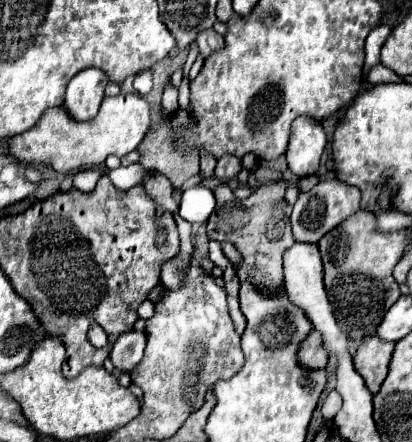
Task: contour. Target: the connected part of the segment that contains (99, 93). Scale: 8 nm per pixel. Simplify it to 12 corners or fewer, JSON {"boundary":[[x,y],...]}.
{"boundary":[[98,68],[78,72],[64,106],[76,120],[98,114],[108,76]]}

